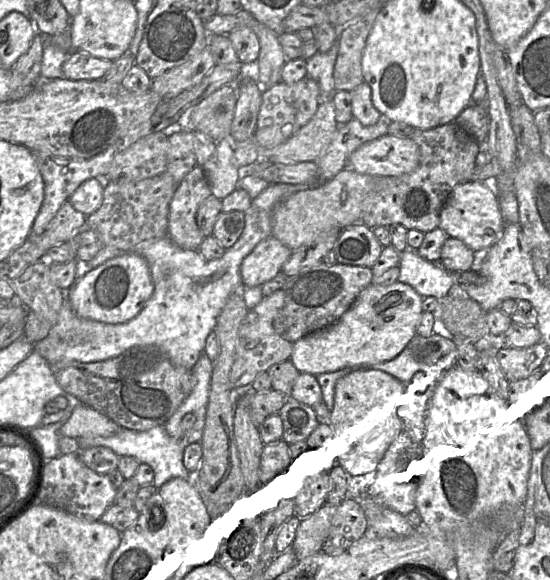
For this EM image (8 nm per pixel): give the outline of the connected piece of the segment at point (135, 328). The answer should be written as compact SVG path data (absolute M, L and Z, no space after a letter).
M381 114L380 120L371 126L364 126L354 117L345 124L338 124L337 131L335 132L332 141L322 152L319 159L315 161L318 164L319 171L314 180L311 182L303 184L270 184L266 180L257 176L242 176L239 179L239 187L247 191L252 198L251 206L245 213L245 228L243 233L237 242L232 247L228 248L220 259L207 260L198 250L182 249L178 247L168 236L165 236L162 238L152 238L142 241L134 245L130 248L130 250L122 250L117 247L103 247L103 249L90 261L77 261L78 278L80 278L87 271L92 270L107 260L119 255L127 252L139 254L148 263L155 289L154 294L134 320L125 324L107 324L78 317L73 311L68 299L69 289L63 290L65 292L65 300L60 309L58 321L52 326L50 335L46 339L34 344L34 348L41 353L42 346L52 347L53 351L56 353L56 359L61 359L61 361L66 361L67 363L70 363L71 361L92 363L118 357L134 346L152 345L165 353L174 365L193 371L201 356L205 354L207 338L215 330L218 318L221 315L229 297L234 293L243 294L245 286L241 278L242 262L253 252L261 241L272 235L272 215L278 203L298 191L318 187L332 179L336 174L347 167L350 155L362 144L388 134L389 123L390 120Z

